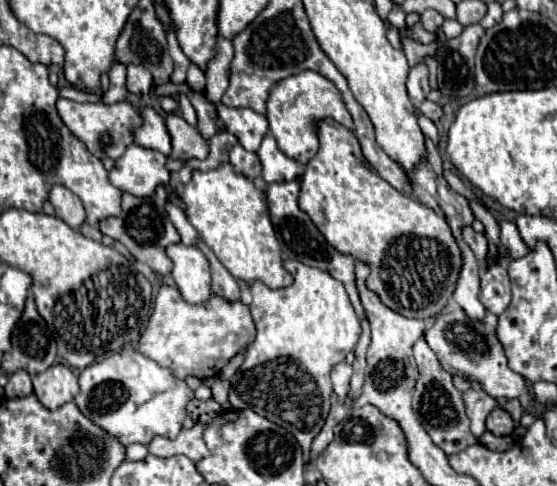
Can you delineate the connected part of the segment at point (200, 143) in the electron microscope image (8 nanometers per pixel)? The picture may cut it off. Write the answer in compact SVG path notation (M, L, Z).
M168 115L166 117L166 127L170 131L172 137L172 159L206 159L208 155L208 141L200 135L200 131L196 127L192 127L190 123L186 123L180 115Z

